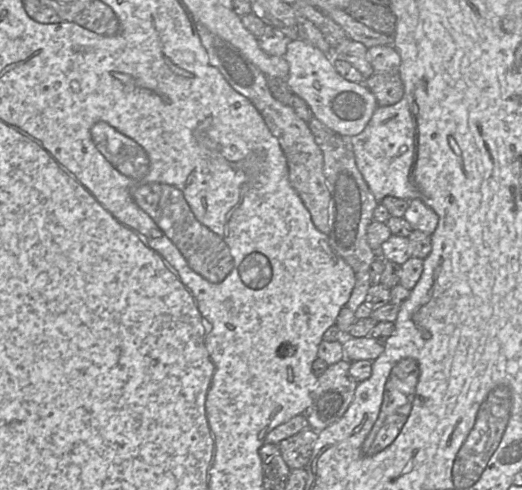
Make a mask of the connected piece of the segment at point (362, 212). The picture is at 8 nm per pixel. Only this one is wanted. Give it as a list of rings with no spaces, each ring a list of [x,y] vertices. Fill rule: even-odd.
[[[317,118],[308,123],[314,139],[323,154],[323,174],[330,193],[330,232],[327,235],[334,252],[339,255],[353,270],[355,285],[346,305],[341,309],[336,320],[339,330],[346,335],[349,328],[357,320],[355,311],[365,302],[371,286],[370,266],[375,255],[367,241],[367,228],[373,220],[373,212],[378,201],[370,191],[367,183],[357,168],[351,137],[344,137],[332,131]]]

